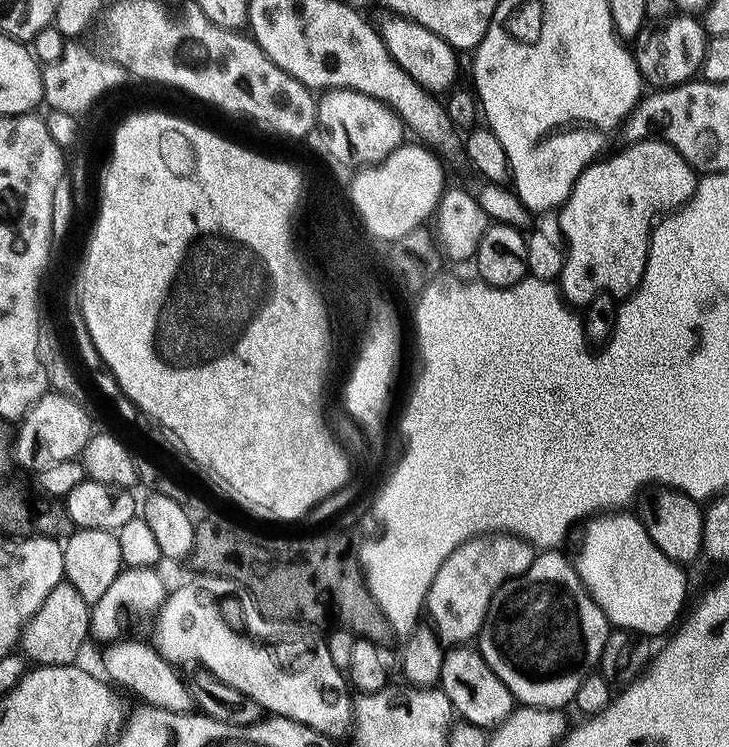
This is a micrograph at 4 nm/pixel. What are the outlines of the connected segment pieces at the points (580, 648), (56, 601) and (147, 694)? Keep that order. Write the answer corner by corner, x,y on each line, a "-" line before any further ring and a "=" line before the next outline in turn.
544,550
537,555
535,562
530,566
530,570
526,570
521,576
516,576
512,580
507,580
498,591
492,596
492,601
488,607
488,613
492,618
485,618
484,625
480,628
478,637
478,651
481,658
489,664
490,670
494,672
509,688
509,692
516,702
529,708
559,708
563,709
564,704
571,705
576,699
576,691
578,686
582,686
582,682
593,670
599,665
600,655
608,641
608,633
610,625
606,614
602,614
602,610
594,602
594,598
584,588
584,583
580,581
580,575
576,573
576,565
571,559
568,560
563,556
560,550
=
61,581
47,596
46,602
29,618
20,632
19,651
24,651
36,666
45,664
74,664
78,654
89,637
89,618
91,609
85,599
78,594
68,581
=
132,638
113,641
105,647
107,649
102,656
102,662
105,672
110,676
108,678
115,685
124,686
130,690
139,697
139,701
145,704
153,705
162,710
170,710
171,713
192,712
195,700
185,679
178,676
177,672
179,671
175,665
162,658
151,643
128,639

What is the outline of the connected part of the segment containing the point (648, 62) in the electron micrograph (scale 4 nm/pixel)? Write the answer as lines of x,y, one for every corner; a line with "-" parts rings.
676,14
659,26
645,26
634,38
634,55
638,70
641,77
647,83
649,80
653,84
651,87
656,90
673,88
677,84
691,81
701,71
705,47
705,28
692,14

